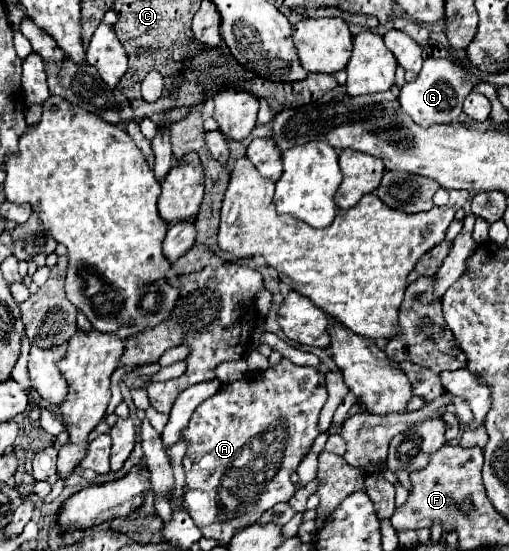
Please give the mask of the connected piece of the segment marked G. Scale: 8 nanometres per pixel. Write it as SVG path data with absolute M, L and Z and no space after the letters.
M428 58L424 60L424 66L414 82L406 82L400 90L398 102L402 110L418 124L428 126L430 122L454 122L458 114L462 112L462 102L470 94L472 86L478 82L478 76L466 74L466 70L450 60L442 58Z

